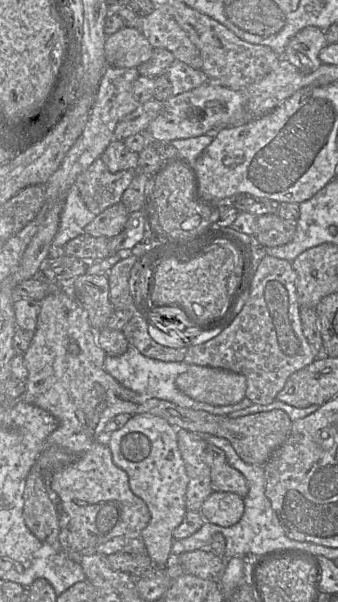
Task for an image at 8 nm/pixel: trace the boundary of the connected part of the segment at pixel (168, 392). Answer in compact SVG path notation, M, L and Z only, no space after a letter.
M129 345L127 351L120 356L107 355L104 360L104 369L113 378L115 378L124 387L143 396L149 396L161 400L167 400L173 402L184 408L194 410L204 410L215 415L229 415L236 410L247 408L253 404L253 402L244 397L240 402L225 406L216 406L204 402L199 402L181 392L176 386L176 378L181 373L185 372L189 367L189 364L185 361L181 362L164 362L156 359L148 358L142 355L137 348Z

